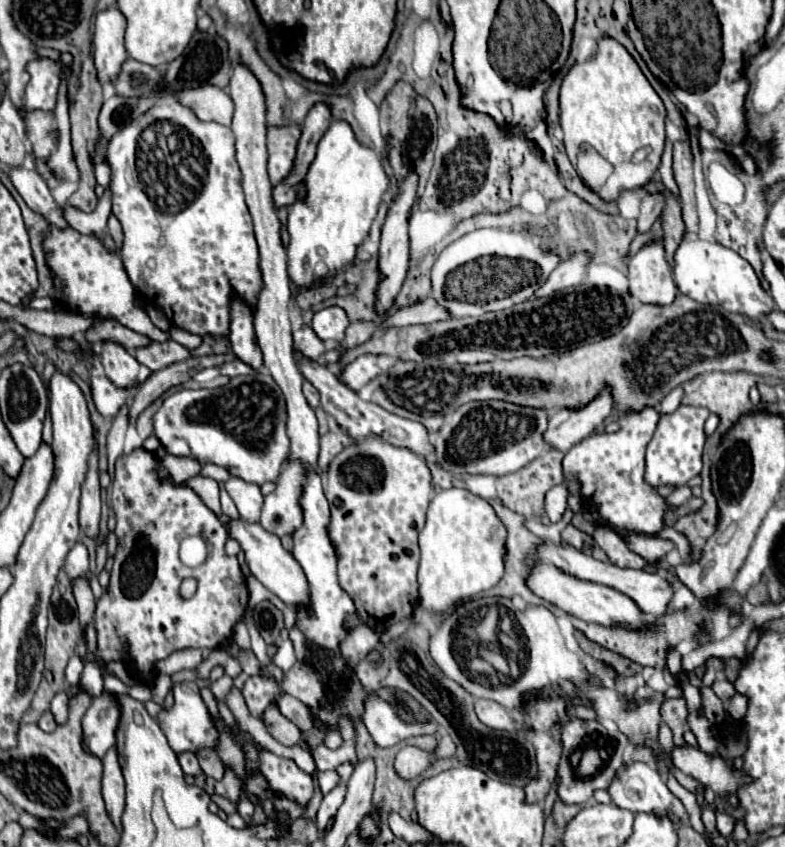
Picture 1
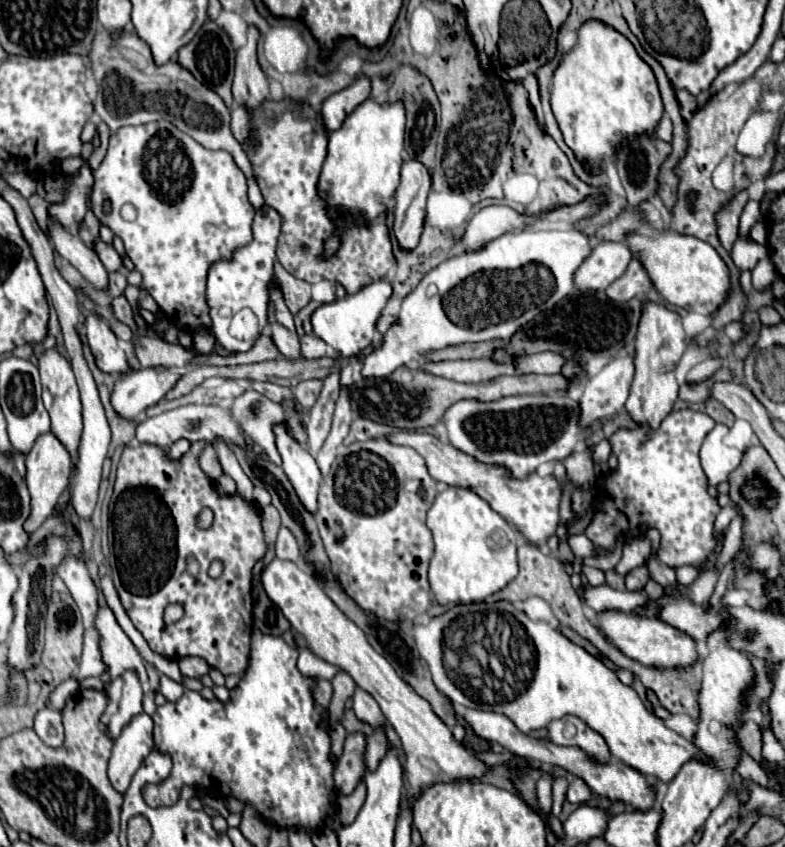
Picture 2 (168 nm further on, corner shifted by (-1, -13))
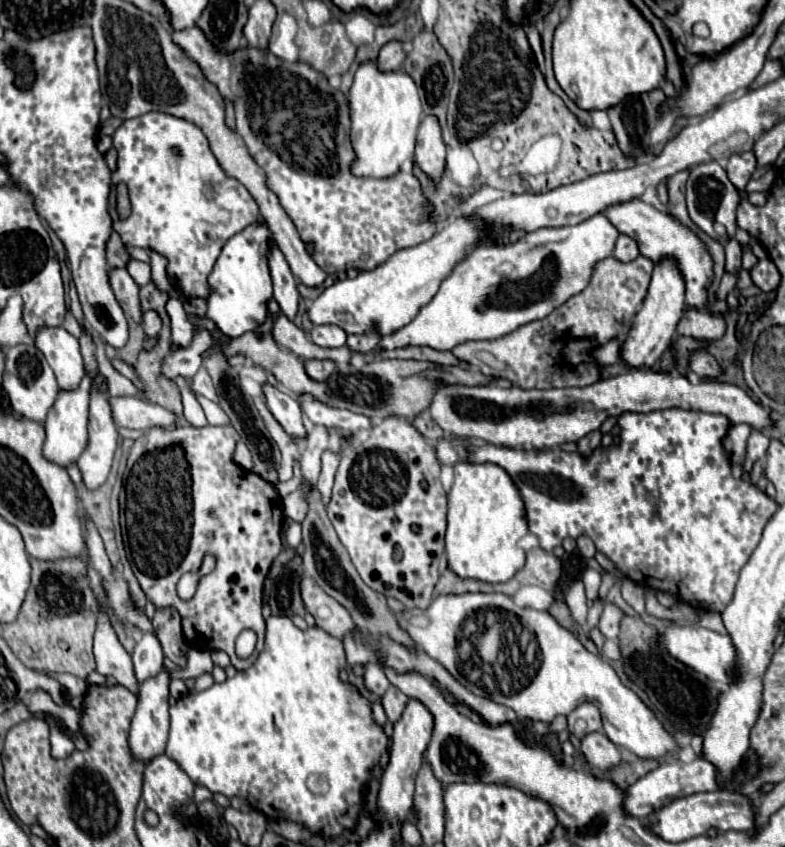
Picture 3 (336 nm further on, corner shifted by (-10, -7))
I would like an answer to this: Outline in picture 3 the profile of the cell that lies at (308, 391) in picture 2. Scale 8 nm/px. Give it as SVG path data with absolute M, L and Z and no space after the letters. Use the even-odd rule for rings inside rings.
M304 360L304 366L308 376L314 380L326 380L334 370L332 360Z

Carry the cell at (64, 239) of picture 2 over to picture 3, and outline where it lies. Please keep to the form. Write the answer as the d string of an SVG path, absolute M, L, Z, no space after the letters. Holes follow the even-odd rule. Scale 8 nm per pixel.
M112 270L110 284L112 284L112 290L114 290L116 300L122 306L122 310L136 324L142 326L142 310L140 310L140 296L138 296L140 286L132 280L132 276L126 270Z

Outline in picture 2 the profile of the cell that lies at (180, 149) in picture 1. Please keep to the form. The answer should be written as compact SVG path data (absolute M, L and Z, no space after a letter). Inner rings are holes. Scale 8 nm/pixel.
M167 120L143 126L123 126L111 136L107 154L101 166L93 172L93 178L93 212L113 230L113 234L123 238L127 256L143 276L141 288L151 294L163 314L171 314L169 320L173 326L187 332L211 328L207 272L215 262L231 260L243 244L251 242L251 224L255 216L255 208L251 208L251 202L247 200L247 178L239 172L231 154L203 148ZM103 200L111 202L111 212L103 212Z

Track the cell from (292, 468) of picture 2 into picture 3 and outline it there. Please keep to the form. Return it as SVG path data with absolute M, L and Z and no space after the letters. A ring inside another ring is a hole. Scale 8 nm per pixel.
M264 382L262 386L264 398L266 398L266 406L268 410L274 414L274 418L280 422L280 426L294 438L304 438L306 436L306 428L302 422L302 412L300 412L300 404L296 398L288 396L286 392L282 392L280 388Z

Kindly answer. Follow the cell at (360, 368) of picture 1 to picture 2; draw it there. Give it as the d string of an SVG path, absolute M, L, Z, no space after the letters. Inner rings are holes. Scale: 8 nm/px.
M579 228L569 230L523 230L509 232L499 240L491 240L479 252L467 256L453 256L433 268L419 286L403 300L399 322L383 336L383 346L371 352L363 362L363 378L383 378L395 368L405 366L413 358L421 358L429 350L439 350L451 344L483 342L491 338L509 338L517 328L527 324L537 314L553 308L573 290L573 272L589 256L589 238Z

